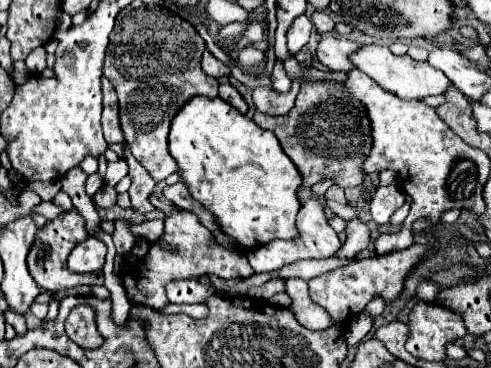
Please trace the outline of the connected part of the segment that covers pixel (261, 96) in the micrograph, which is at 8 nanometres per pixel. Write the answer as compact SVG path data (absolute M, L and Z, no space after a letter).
M292 79L292 87L290 87L288 93L278 93L274 89L256 87L254 89L254 105L262 113L270 113L270 115L280 115L282 113L282 115L286 115L294 105L298 89L300 89L298 79Z

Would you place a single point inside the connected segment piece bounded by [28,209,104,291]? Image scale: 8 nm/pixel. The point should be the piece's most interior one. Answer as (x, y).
(47, 257)

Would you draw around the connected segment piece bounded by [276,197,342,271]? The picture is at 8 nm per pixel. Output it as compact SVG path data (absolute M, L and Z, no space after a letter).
M312 197L312 203L302 205L298 227L296 239L276 241L276 271L300 259L332 257L342 245L338 233L328 225L324 203L318 197Z

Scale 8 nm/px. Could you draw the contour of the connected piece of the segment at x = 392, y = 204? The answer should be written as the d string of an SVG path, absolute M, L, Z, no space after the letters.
M392 183L386 187L378 187L372 201L370 201L370 213L376 223L384 225L390 221L390 215L406 203L406 193L400 185Z

